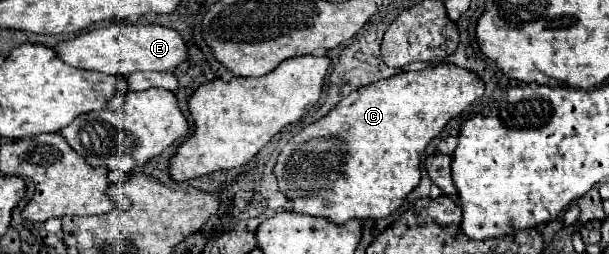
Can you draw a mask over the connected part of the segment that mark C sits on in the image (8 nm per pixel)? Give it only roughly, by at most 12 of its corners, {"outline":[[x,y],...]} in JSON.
{"outline":[[426,64],[342,98],[274,166],[298,214],[386,218],[484,94]]}

